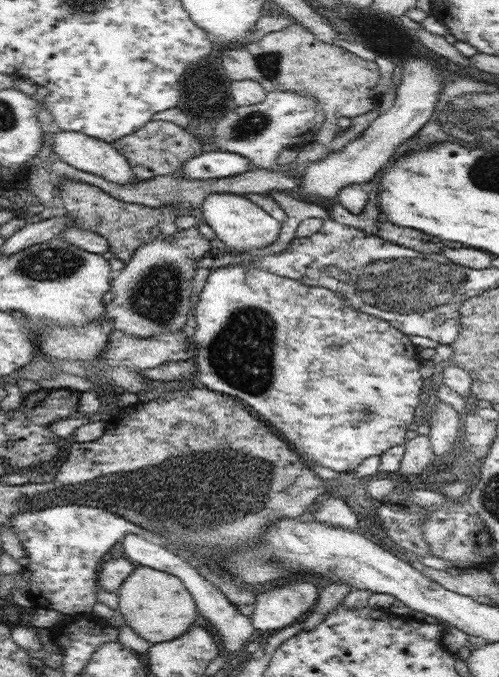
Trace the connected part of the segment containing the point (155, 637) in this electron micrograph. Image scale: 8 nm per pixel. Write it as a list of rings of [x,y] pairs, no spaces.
[[[136,565],[119,591],[118,610],[126,620],[125,624],[152,645],[182,636],[196,622],[199,612],[193,597],[186,585],[177,576],[168,572]]]

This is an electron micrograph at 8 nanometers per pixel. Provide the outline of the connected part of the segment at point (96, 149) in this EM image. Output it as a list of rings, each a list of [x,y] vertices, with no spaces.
[[[57,131],[54,132],[51,137],[53,139],[53,150],[55,153],[58,154],[60,159],[72,165],[74,168],[102,176],[102,178],[116,182],[116,184],[135,184],[136,181],[142,182],[140,180],[136,180],[136,177],[134,177],[134,171],[132,171],[132,167],[128,164],[126,157],[120,154],[120,152],[118,152],[118,150],[116,150],[109,141],[100,140],[93,136],[86,135],[83,132],[76,131]]]

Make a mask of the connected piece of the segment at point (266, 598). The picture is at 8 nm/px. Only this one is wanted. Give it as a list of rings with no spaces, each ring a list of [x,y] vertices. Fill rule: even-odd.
[[[311,580],[272,586],[270,590],[257,594],[252,624],[255,629],[269,632],[291,626],[307,610],[312,610],[319,594],[320,590]]]

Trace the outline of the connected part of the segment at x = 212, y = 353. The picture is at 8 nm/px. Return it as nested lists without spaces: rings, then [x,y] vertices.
[[[238,265],[216,268],[210,271],[205,285],[199,294],[199,301],[194,308],[197,322],[196,331],[192,339],[195,346],[197,371],[194,380],[204,386],[224,395],[242,400],[260,414],[260,418],[270,428],[276,428],[292,448],[307,462],[330,468],[335,472],[354,471],[362,461],[370,456],[381,456],[393,446],[405,443],[408,438],[407,424],[412,423],[419,406],[420,395],[423,392],[424,379],[420,375],[422,359],[419,348],[403,331],[394,328],[386,319],[372,316],[350,305],[344,295],[321,286],[308,286],[299,280],[292,280],[260,270],[260,268],[242,267]]]

